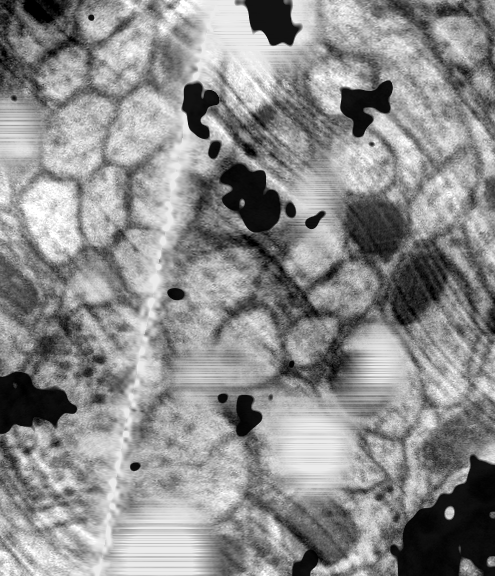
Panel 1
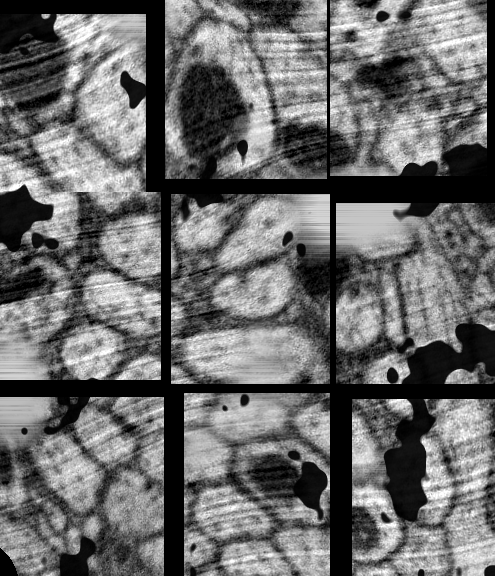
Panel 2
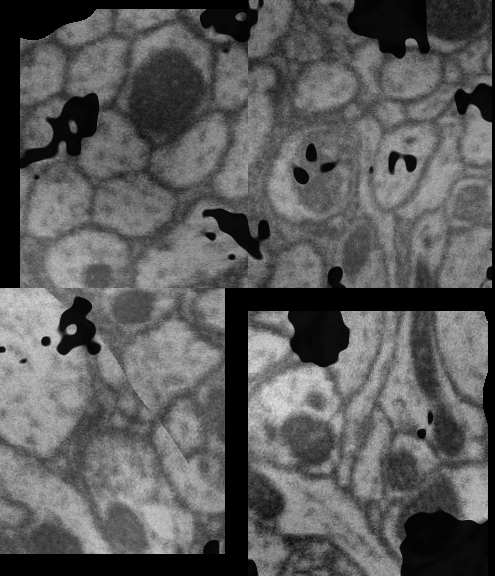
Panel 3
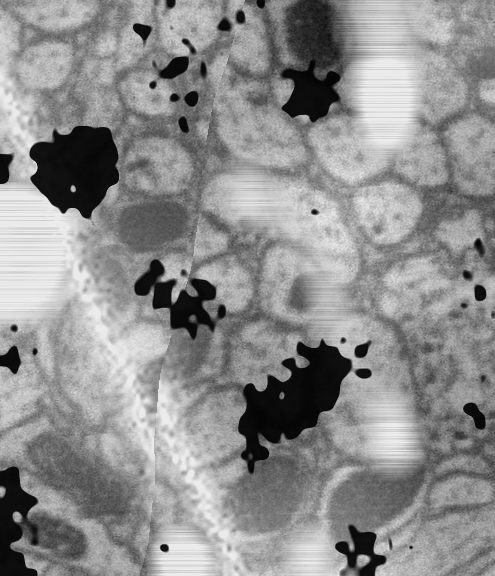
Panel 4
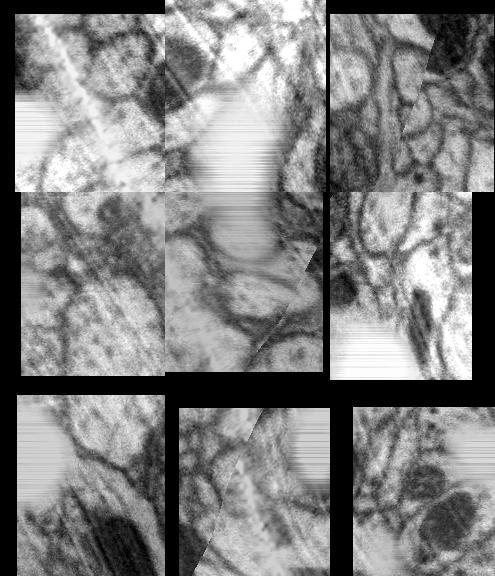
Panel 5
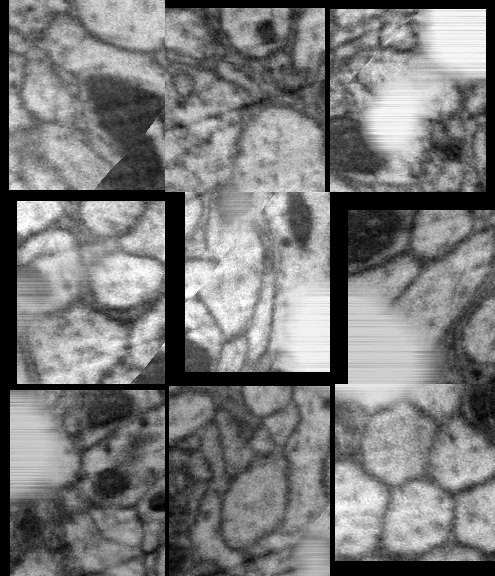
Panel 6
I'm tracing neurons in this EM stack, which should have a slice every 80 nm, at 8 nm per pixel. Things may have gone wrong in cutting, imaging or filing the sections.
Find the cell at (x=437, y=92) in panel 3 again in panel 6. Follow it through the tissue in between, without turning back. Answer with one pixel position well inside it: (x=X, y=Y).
(x=280, y=425)

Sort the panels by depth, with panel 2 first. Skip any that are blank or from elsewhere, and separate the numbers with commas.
2, 1, 4, 6, 5, 3

